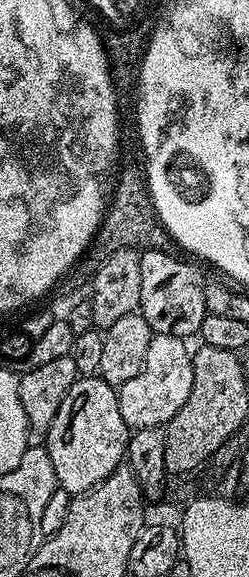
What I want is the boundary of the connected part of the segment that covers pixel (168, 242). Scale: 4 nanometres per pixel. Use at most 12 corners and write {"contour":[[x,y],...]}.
{"contour":[[121,172],[98,228],[102,253],[175,250],[141,174]]}

